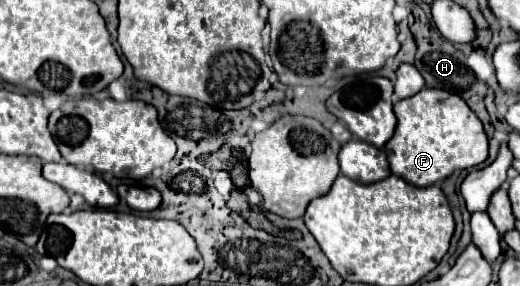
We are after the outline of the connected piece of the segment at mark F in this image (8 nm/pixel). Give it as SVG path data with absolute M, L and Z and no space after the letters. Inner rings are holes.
M423 88L411 98L393 104L397 128L385 144L391 172L413 186L441 184L455 170L473 168L487 160L489 138L481 120L467 106L467 102L441 88Z

